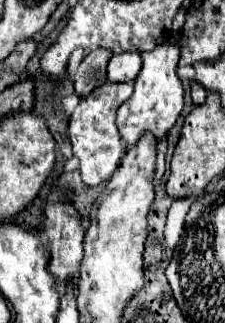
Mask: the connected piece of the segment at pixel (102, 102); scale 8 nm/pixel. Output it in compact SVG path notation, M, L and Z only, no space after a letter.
M103 83L87 97L81 97L79 105L69 119L69 139L73 145L73 155L81 161L81 177L87 185L97 187L111 179L113 171L119 167L119 159L125 153L123 141L119 139L115 127L115 113L121 103L133 95L133 85L129 83Z

